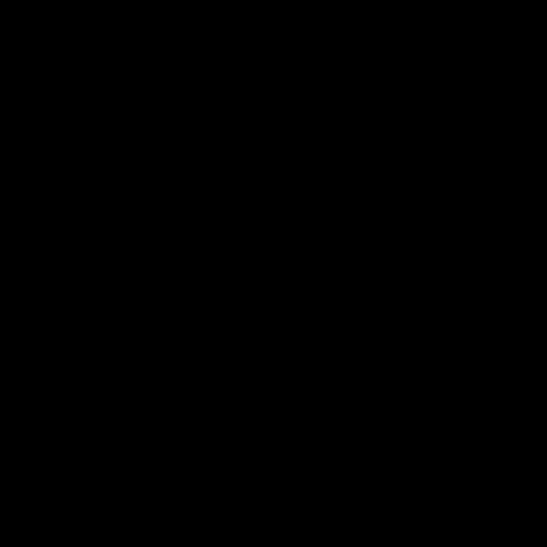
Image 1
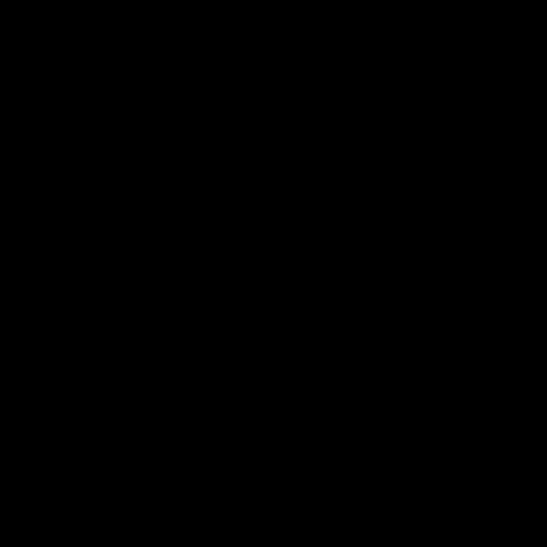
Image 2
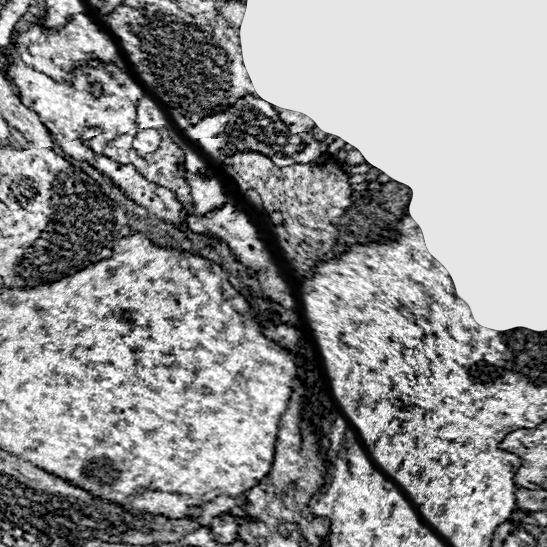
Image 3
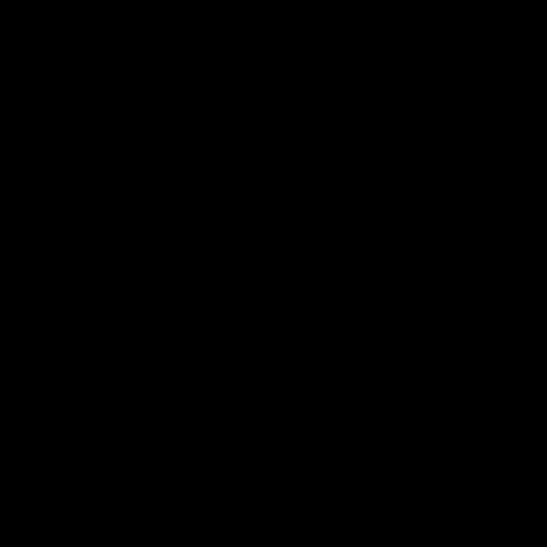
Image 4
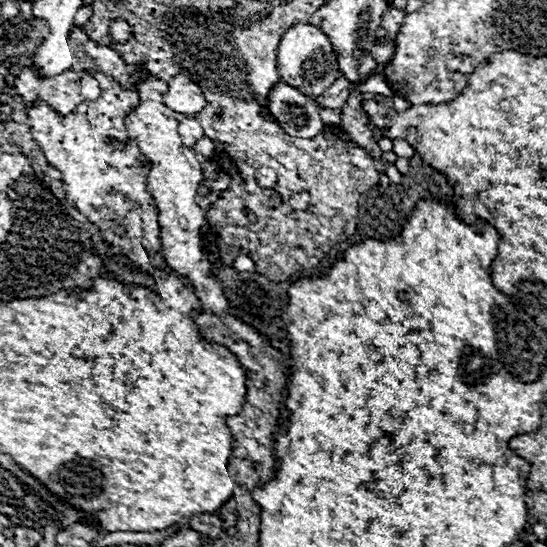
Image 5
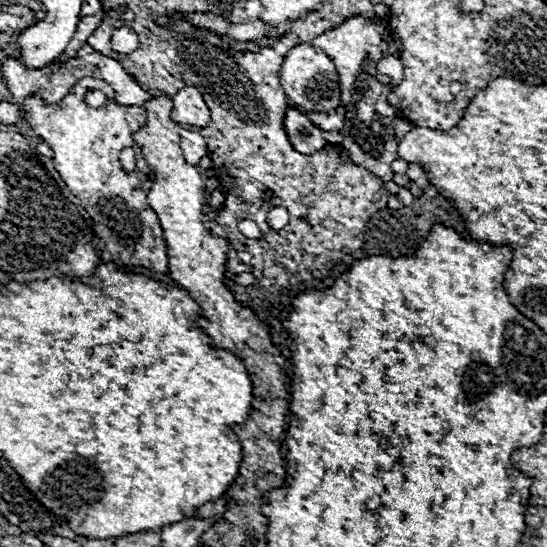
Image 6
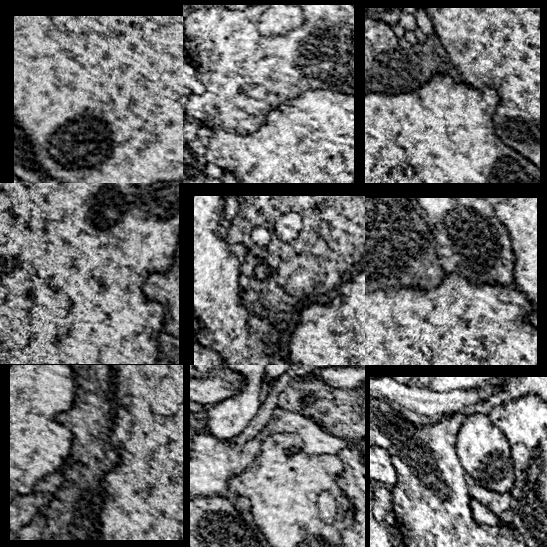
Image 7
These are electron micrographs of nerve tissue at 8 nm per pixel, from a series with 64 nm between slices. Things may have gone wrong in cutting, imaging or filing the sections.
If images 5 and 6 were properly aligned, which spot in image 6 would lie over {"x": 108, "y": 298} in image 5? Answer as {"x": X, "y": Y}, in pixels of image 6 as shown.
{"x": 107, "y": 281}

